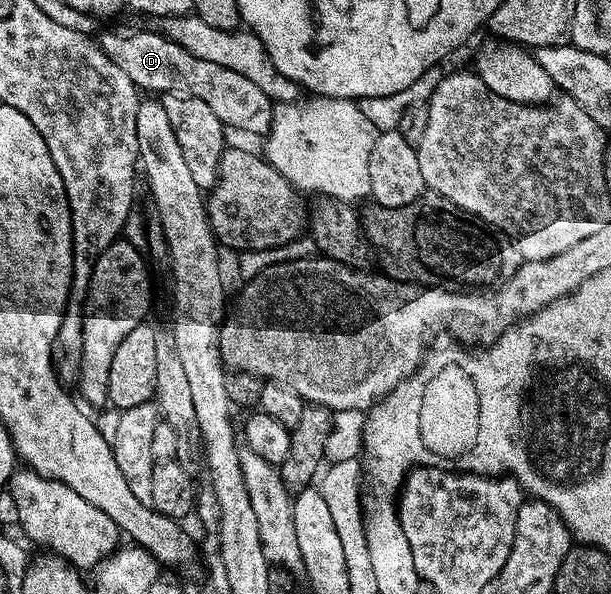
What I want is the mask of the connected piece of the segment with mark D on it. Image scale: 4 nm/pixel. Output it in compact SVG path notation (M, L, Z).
M119 25L116 29L107 29L103 34L101 33L97 37L99 49L105 51L105 55L113 59L113 63L117 63L117 67L121 67L125 75L129 75L136 89L140 91L148 89L151 92L148 94L151 95L172 93L201 99L201 103L209 103L213 115L217 115L217 119L221 119L221 123L228 130L240 129L243 133L265 135L271 129L275 105L269 99L269 95L261 91L261 87L253 84L253 79L245 79L245 75L237 75L237 71L229 71L229 67L221 67L221 63L209 63L209 59L197 59L197 55L189 55L185 47L181 47L170 37L154 33L151 29L134 29L131 25Z

